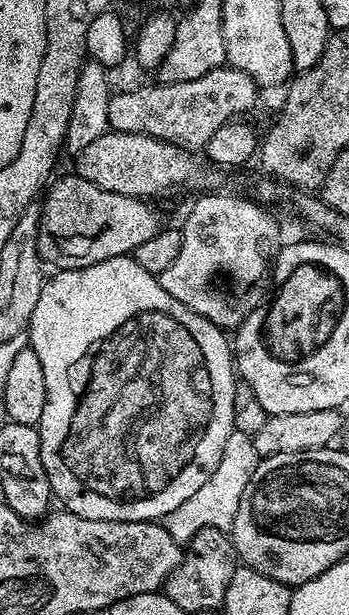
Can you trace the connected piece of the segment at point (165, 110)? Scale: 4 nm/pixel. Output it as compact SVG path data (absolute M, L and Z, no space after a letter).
M228 65L211 69L195 81L178 83L154 82L154 87L137 87L134 91L118 90L107 105L107 117L112 130L123 133L150 135L159 141L181 147L185 151L200 152L207 140L243 111L249 111L257 103L257 82L247 73Z

